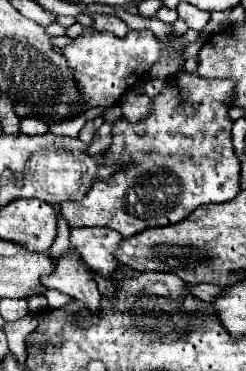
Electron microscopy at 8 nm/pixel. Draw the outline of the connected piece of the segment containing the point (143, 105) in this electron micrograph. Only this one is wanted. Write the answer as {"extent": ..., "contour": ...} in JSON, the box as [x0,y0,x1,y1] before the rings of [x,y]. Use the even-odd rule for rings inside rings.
{"extent":[120,91,150,123],"contour":[[[130,91],[128,95],[124,95],[124,99],[120,101],[120,107],[122,107],[122,115],[136,123],[140,119],[144,119],[148,113],[150,113],[150,99],[146,95],[138,95],[134,91]]]}

